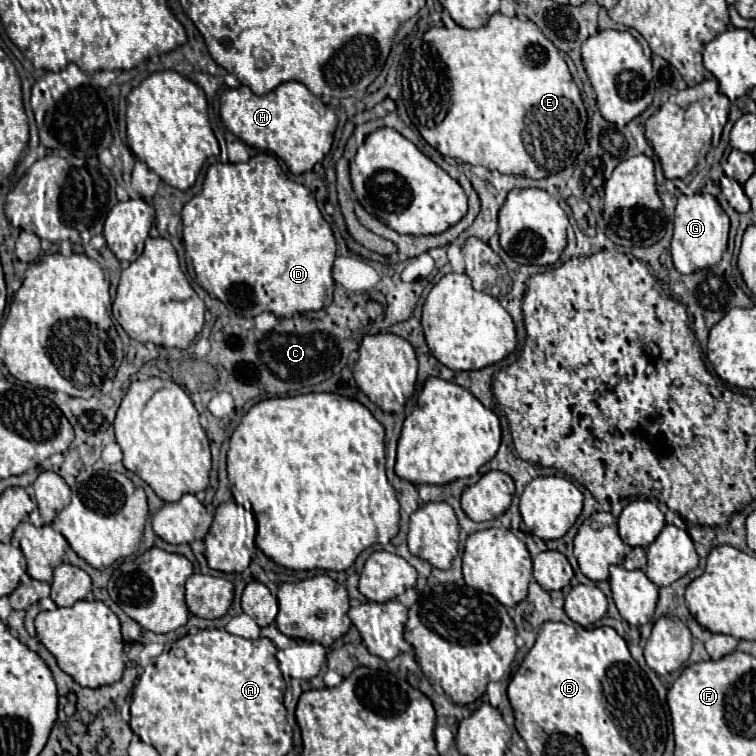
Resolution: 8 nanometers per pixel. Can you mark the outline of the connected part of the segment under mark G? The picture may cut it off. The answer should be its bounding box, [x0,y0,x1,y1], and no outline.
[671,193,729,275]

